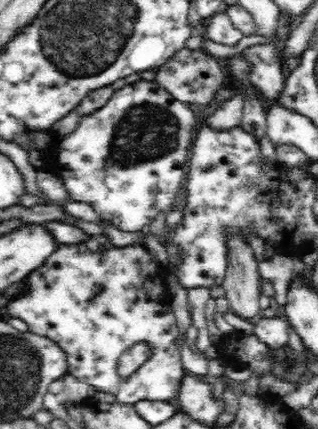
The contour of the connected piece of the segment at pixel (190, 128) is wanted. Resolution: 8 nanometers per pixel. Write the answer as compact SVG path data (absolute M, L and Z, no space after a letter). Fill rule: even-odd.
M137 80L114 90L101 108L81 115L77 128L63 136L61 152L65 154L57 158L55 170L61 170L69 200L88 204L103 220L123 231L141 231L159 212L172 210L185 183L195 126L194 111L188 103L175 99L157 80Z

